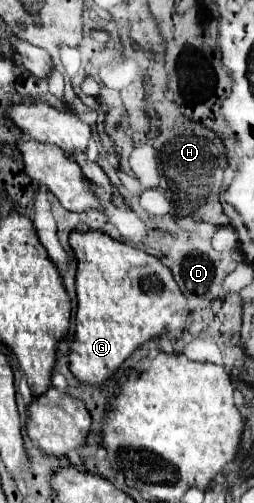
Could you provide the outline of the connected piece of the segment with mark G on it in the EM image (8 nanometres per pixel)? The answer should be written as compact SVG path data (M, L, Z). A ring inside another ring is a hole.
M91 228L73 230L69 234L69 246L77 262L77 314L75 334L69 348L69 370L77 380L87 384L103 384L143 342L149 342L163 332L173 334L175 338L183 334L185 322L191 318L187 310L187 298L181 294L177 282L171 276L171 270L163 266L155 256Z

